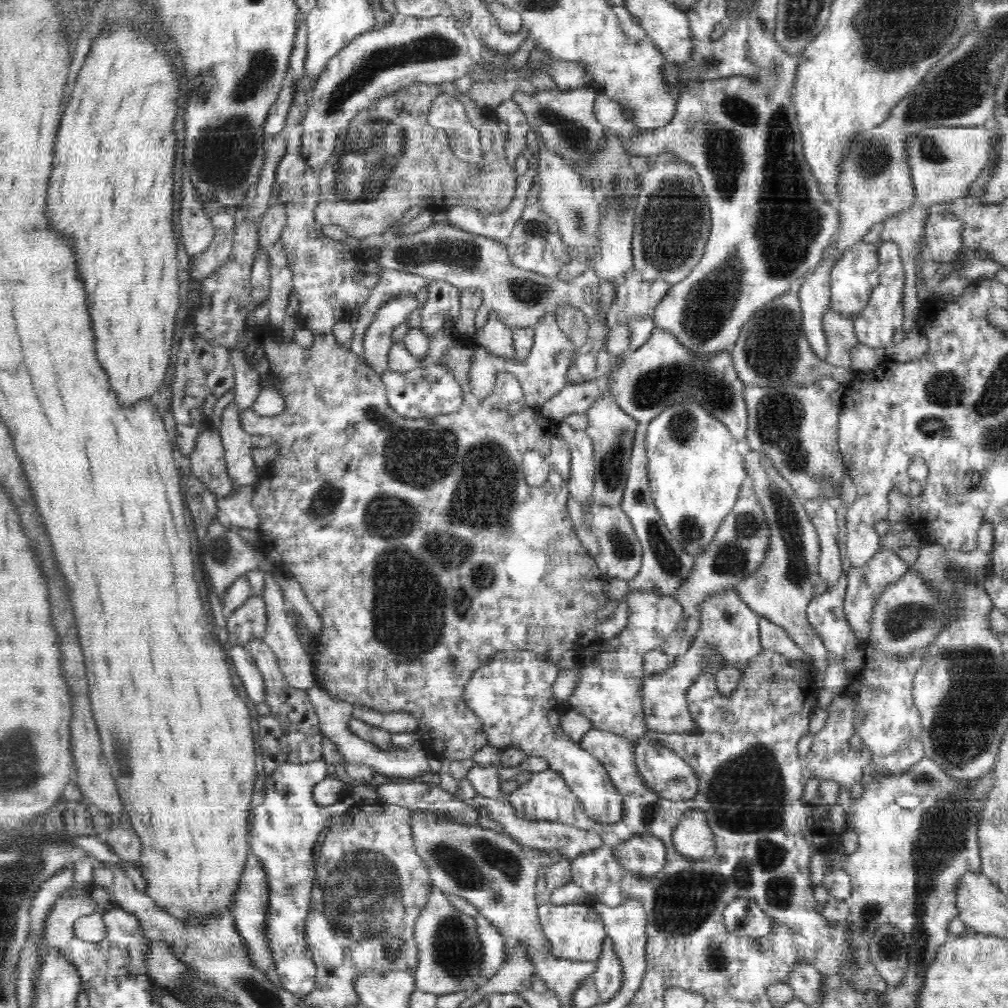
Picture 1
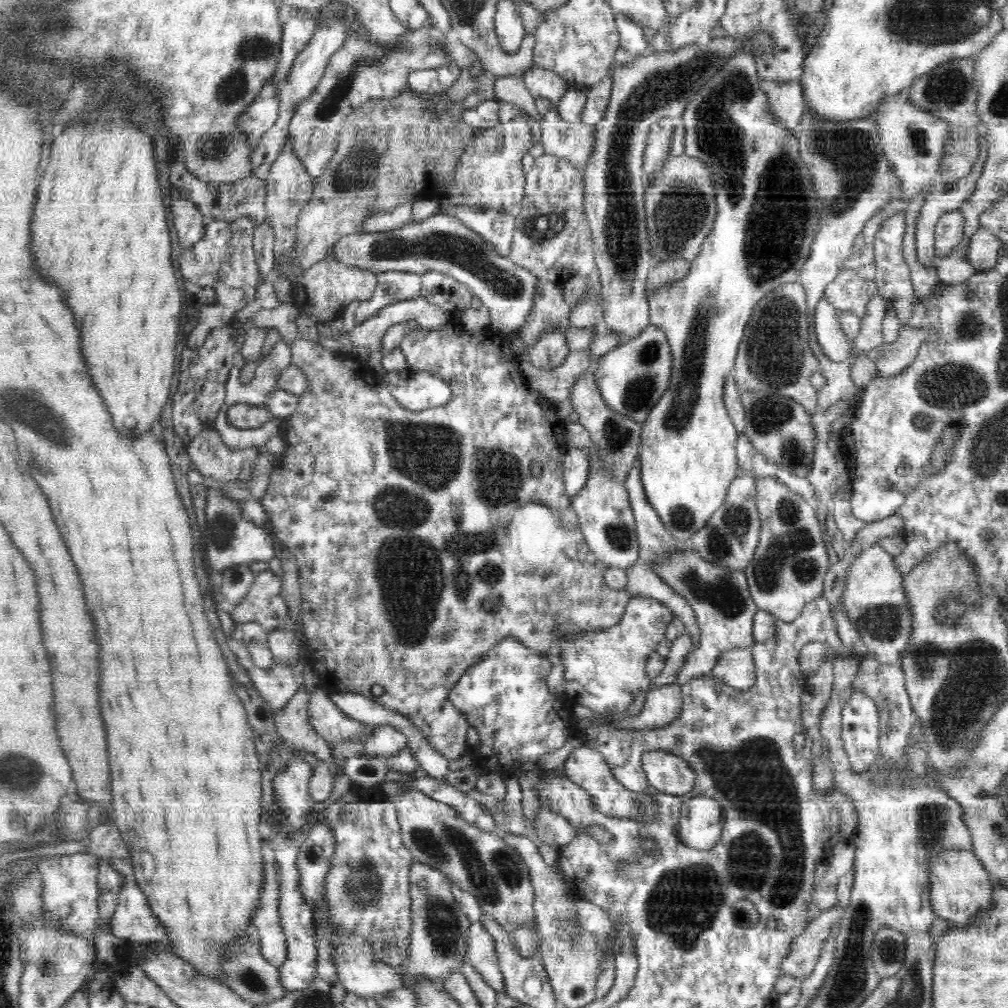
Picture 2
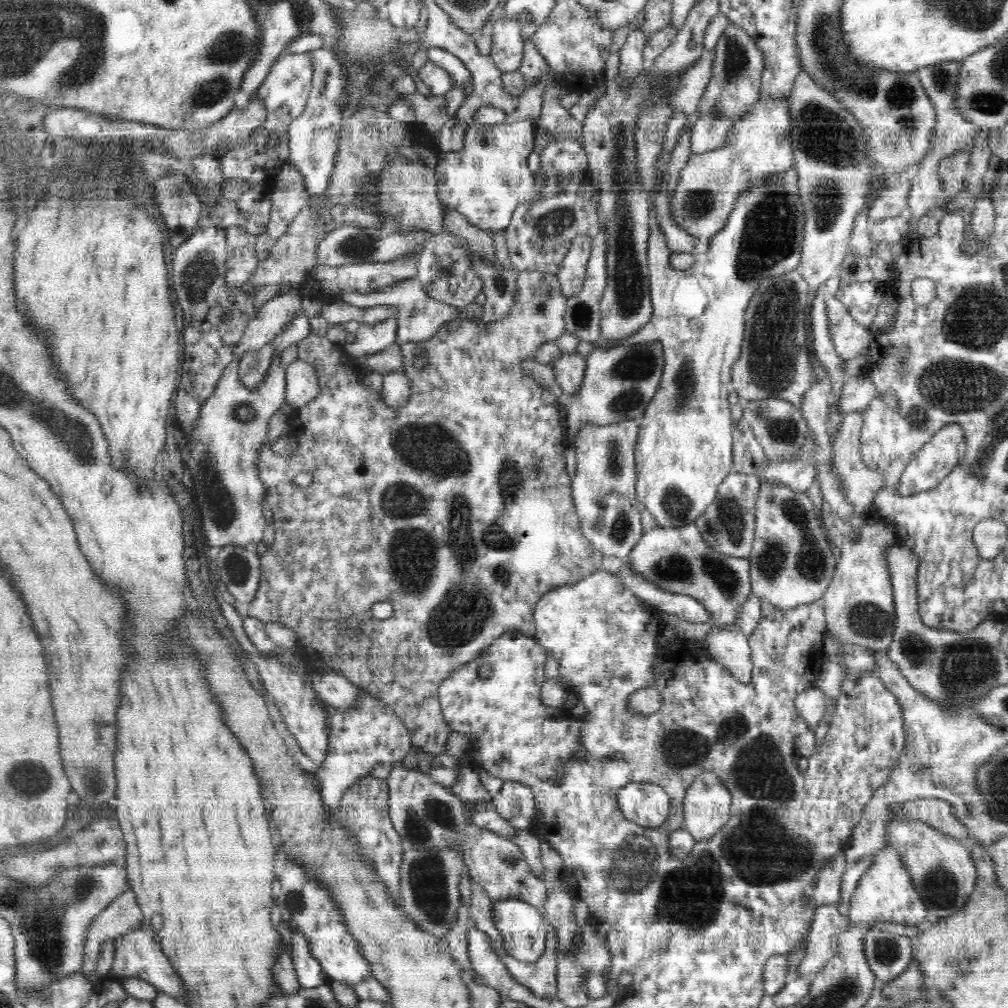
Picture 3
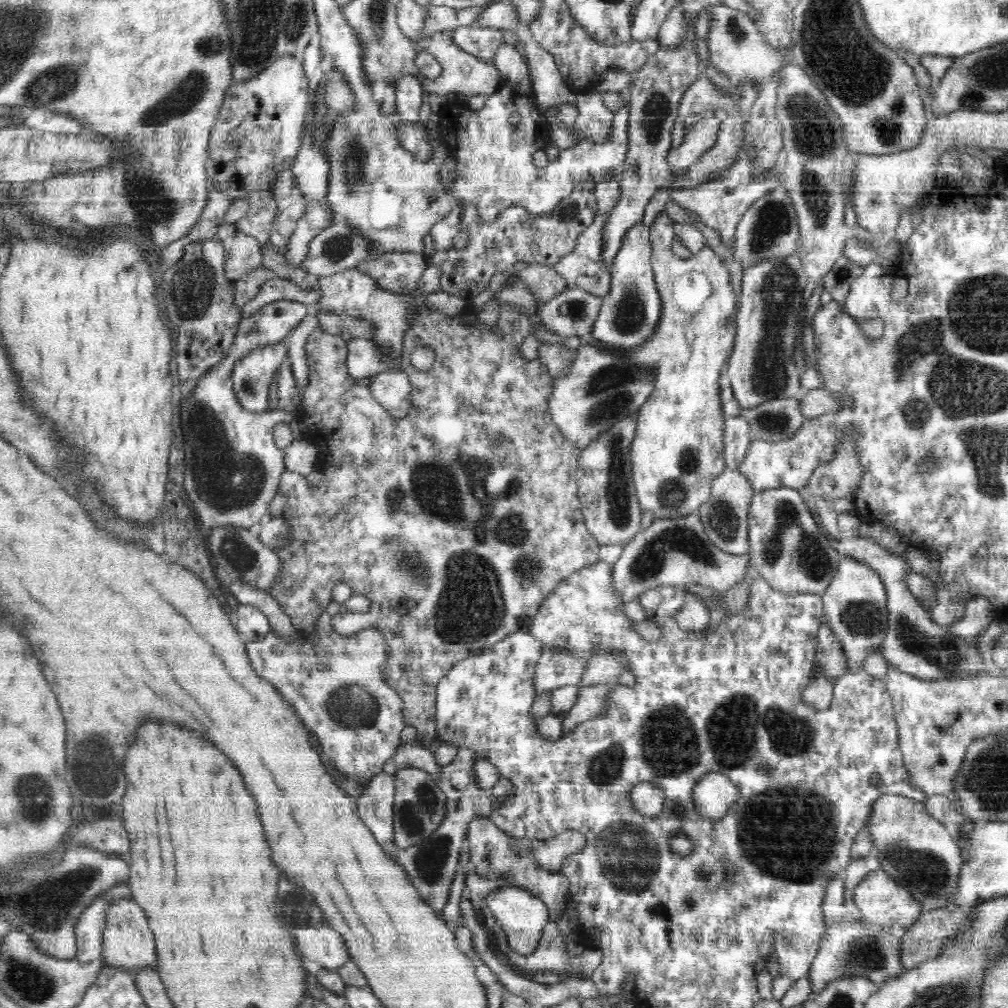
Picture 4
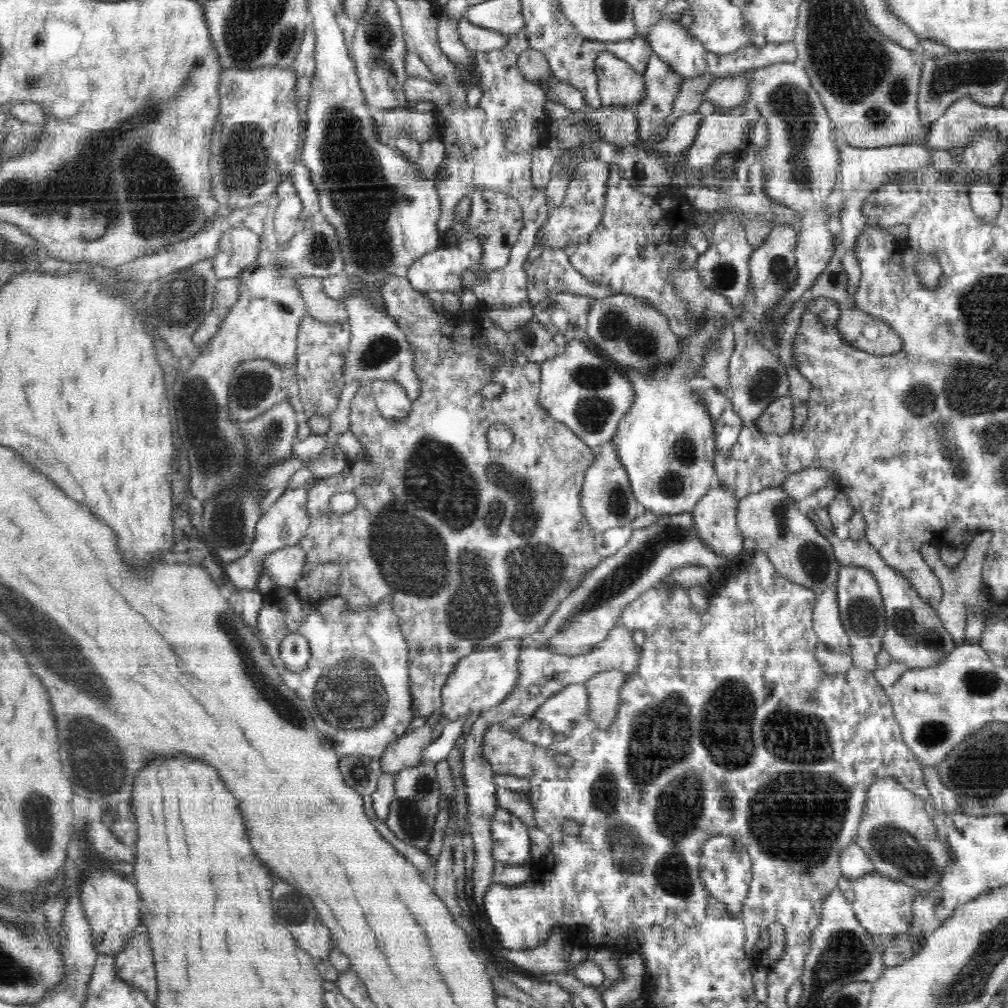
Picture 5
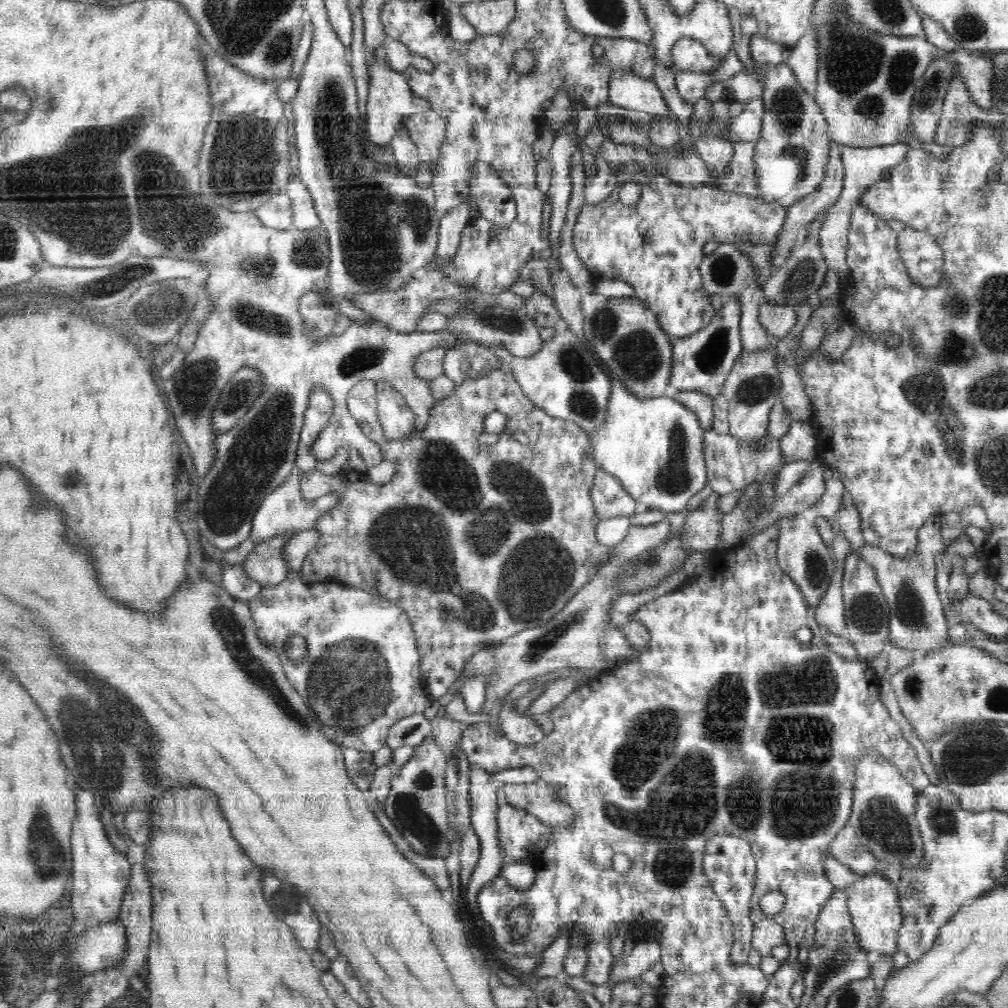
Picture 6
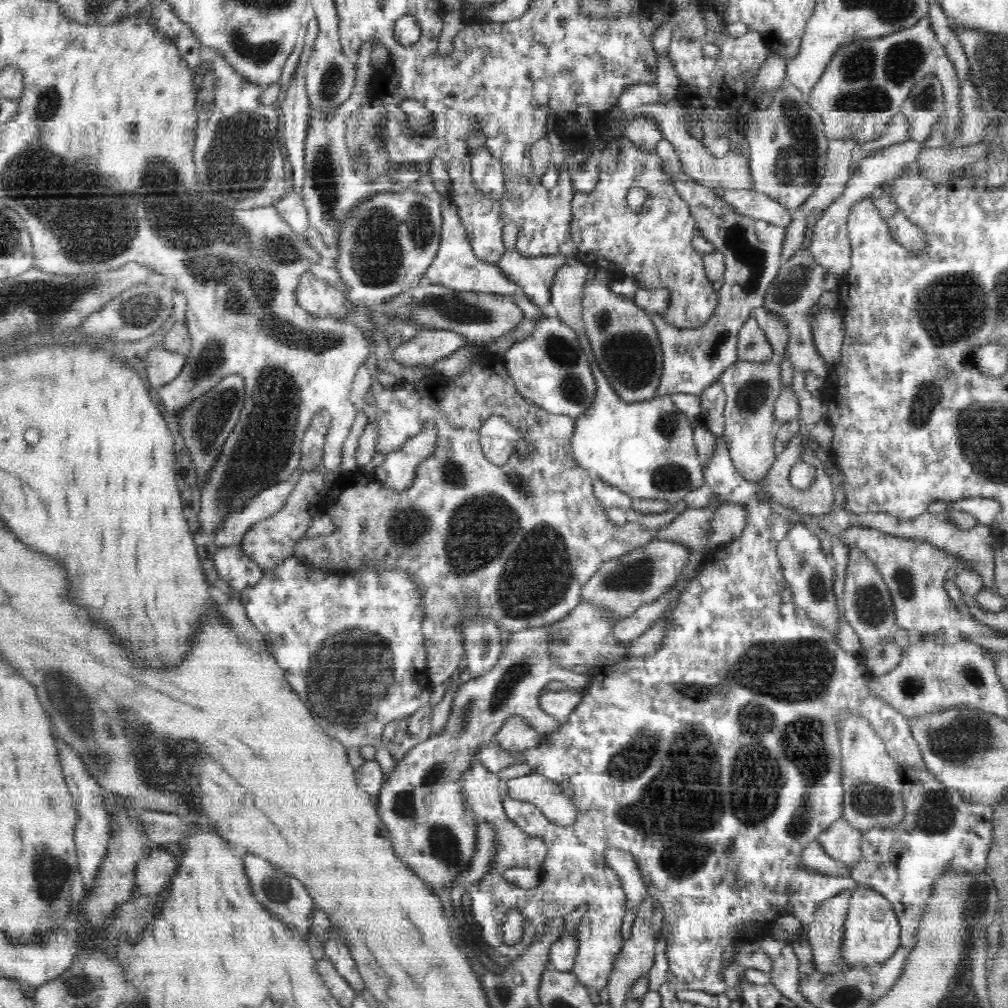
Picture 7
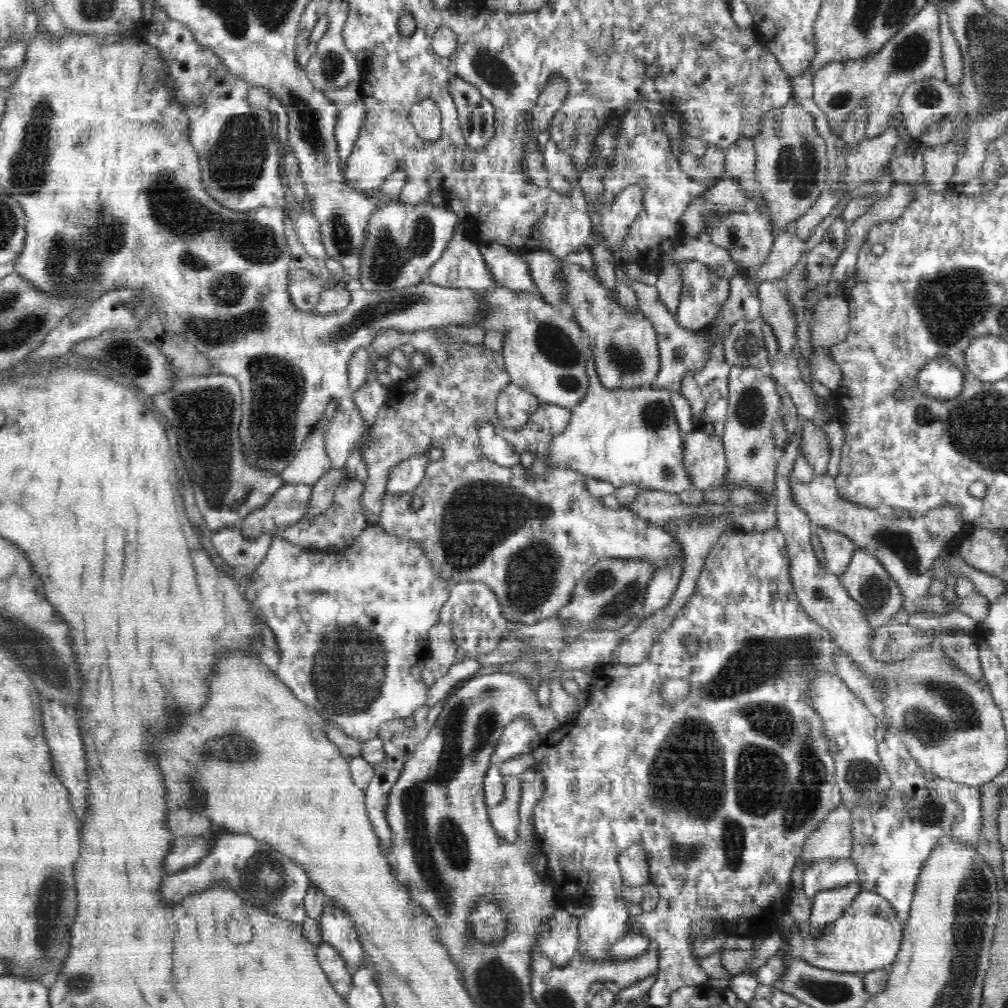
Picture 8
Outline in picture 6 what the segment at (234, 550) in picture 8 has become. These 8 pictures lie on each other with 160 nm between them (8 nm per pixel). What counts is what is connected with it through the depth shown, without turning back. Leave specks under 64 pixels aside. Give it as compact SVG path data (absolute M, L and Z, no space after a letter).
M224 564L221 569L222 587L226 589L235 599L249 603L252 598L258 596L262 586L259 582L252 580L242 567L242 564Z

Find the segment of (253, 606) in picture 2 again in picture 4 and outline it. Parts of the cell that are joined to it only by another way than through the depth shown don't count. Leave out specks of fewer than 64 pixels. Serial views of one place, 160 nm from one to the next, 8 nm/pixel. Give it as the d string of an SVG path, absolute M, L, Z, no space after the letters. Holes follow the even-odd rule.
M466 298L465 302L465 307L462 308L461 312L455 316L442 315L442 313L436 311L426 312L423 309L425 306L418 306L418 310L412 311L408 318L408 330L404 332L402 354L399 358L399 369L380 372L380 374L370 377L371 384L369 387L358 385L350 376L346 364L348 358L348 347L346 341L344 341L340 335L328 334L318 328L318 330L314 330L314 332L312 332L312 334L307 338L305 351L310 372L308 372L308 384L306 384L306 388L304 388L304 396L301 400L300 409L304 410L305 420L313 424L312 434L313 439L316 445L320 448L322 454L322 456L320 456L319 469L324 474L324 479L320 482L320 484L318 484L318 486L312 486L304 475L293 473L288 469L284 469L284 472L280 475L277 492L288 498L288 501L283 507L281 516L287 520L287 526L289 526L289 537L281 547L273 550L279 556L282 563L281 568L284 569L281 570L281 573L276 577L275 582L271 584L270 588L266 589L267 593L272 595L272 598L275 598L278 602L280 602L280 608L283 608L284 614L290 618L292 627L298 632L298 634L302 634L304 635L304 638L310 640L312 645L318 645L320 643L320 638L317 636L317 621L322 615L322 612L324 612L326 607L333 601L332 588L334 588L336 584L346 583L350 586L353 594L366 596L370 602L368 612L350 612L349 610L342 610L342 612L338 612L338 615L333 619L332 627L334 628L334 631L338 632L340 635L350 635L369 627L382 633L382 637L384 637L384 640L388 643L388 653L390 654L388 654L388 658L381 668L381 676L384 676L384 681L388 682L388 687L396 689L398 697L402 699L402 702L404 703L403 719L405 724L412 726L412 728L417 728L416 732L418 732L418 736L420 736L420 738L427 738L427 740L433 741L438 739L435 712L437 700L436 688L440 683L440 680L444 679L444 676L448 674L448 671L457 663L468 659L470 656L481 654L486 648L490 648L494 644L500 643L500 640L506 638L506 636L510 636L520 631L531 632L534 616L536 616L536 613L539 611L539 606L546 600L546 597L555 590L555 586L561 582L564 582L564 580L566 580L572 573L576 573L580 569L586 568L587 566L598 562L600 548L600 545L592 538L590 531L587 529L578 494L577 478L575 474L581 449L575 448L569 440L564 438L563 432L556 425L554 425L551 414L549 413L548 398L550 398L550 394L552 394L553 378L549 375L547 367L542 365L538 359L526 360L526 358L520 355L520 346L522 346L522 342L524 342L528 336L533 336L535 334L537 326L540 326L540 324L542 325L542 319L538 316L537 310L533 314L523 313L518 311L516 307L512 306L512 303L502 303L500 304L501 307L496 326L494 326L494 328L490 328L482 323L477 323L479 320L478 314L481 309L479 298ZM464 316L466 317L467 323L471 324L473 322L475 324L476 322L476 325L462 325ZM418 345L430 347L430 349L434 351L434 355L436 355L436 360L434 360L434 364L432 364L432 368L430 368L430 370L418 372L412 366L410 357L412 351ZM510 516L512 516L512 524L510 524ZM348 530L350 530L350 534L354 534L354 536L372 536L372 538L354 538L354 536L352 536L352 538L348 538ZM374 534L376 534L376 538L374 538ZM346 580L348 580L348 582L346 582Z

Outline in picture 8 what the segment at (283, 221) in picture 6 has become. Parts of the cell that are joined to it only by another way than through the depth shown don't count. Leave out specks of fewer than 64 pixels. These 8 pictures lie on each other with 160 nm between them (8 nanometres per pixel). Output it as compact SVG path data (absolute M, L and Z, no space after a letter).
M302 207L296 212L290 212L286 217L289 218L291 225L295 228L304 250L310 256L324 261L328 254L321 239L319 222L311 214L311 210Z

